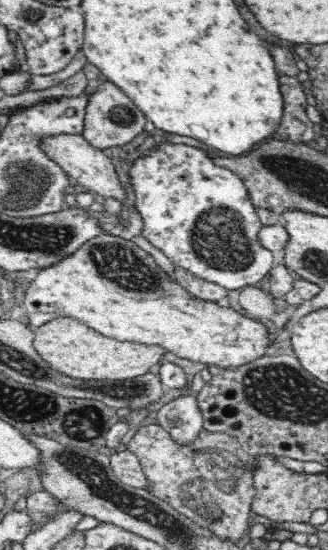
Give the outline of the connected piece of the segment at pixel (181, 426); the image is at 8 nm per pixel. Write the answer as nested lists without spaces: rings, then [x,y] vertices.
[[[195,393],[181,395],[166,403],[158,410],[156,418],[158,424],[183,445],[194,442],[204,428],[203,413]]]

